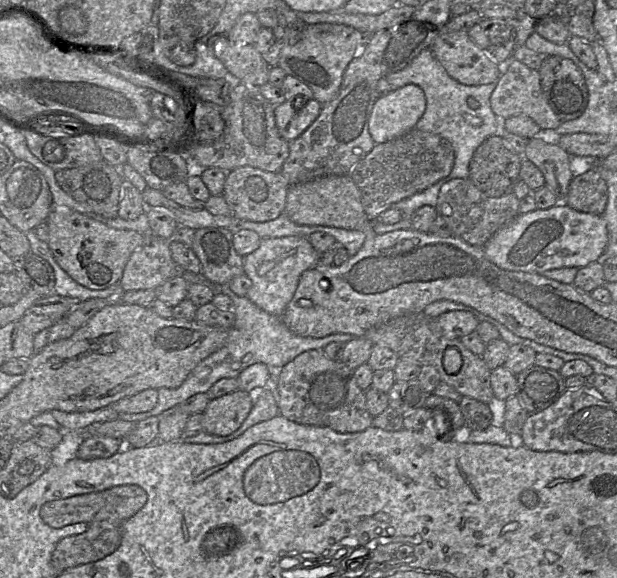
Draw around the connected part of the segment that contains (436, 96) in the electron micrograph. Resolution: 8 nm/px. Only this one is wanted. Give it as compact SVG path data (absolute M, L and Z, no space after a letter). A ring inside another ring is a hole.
M431 48L422 50L404 69L386 77L393 90L408 84L419 86L426 97L426 109L415 128L437 134L447 139L453 146L455 160L451 173L427 189L398 201L390 208L399 209L402 220L408 221L410 216L424 205L435 207L440 188L446 182L456 178L468 178L469 162L477 147L488 137L500 132L501 120L494 114L490 106L490 97L496 82L486 85L467 86L453 79L436 59Z

